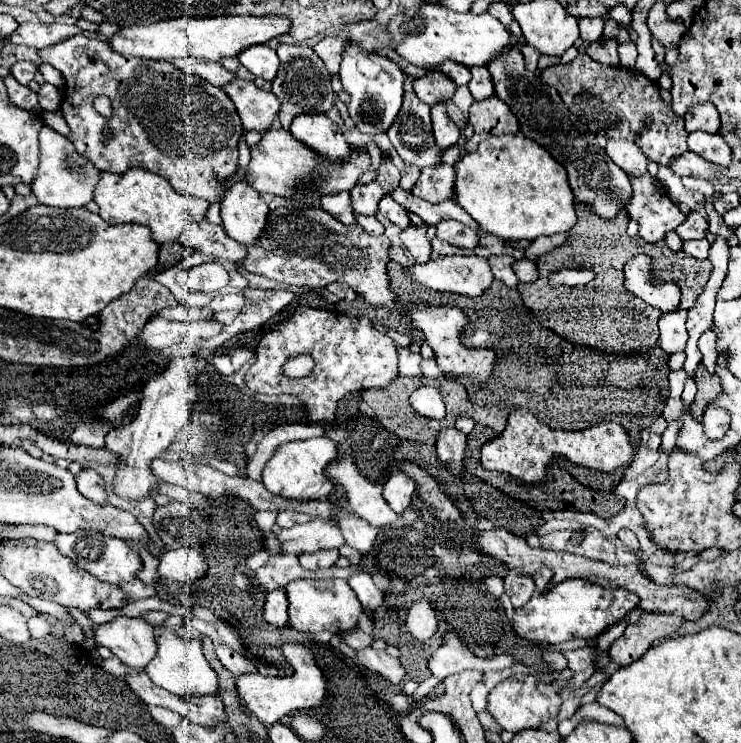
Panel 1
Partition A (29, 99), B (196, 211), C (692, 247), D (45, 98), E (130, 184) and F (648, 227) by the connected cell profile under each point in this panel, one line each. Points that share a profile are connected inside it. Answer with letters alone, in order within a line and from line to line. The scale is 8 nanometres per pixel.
A
B E
C
D
F

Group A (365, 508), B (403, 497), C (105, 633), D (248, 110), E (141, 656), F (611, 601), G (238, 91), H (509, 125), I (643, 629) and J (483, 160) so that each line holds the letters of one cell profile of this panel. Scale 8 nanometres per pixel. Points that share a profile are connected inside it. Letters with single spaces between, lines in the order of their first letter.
A
B
C E
D G
F
H
I
J

